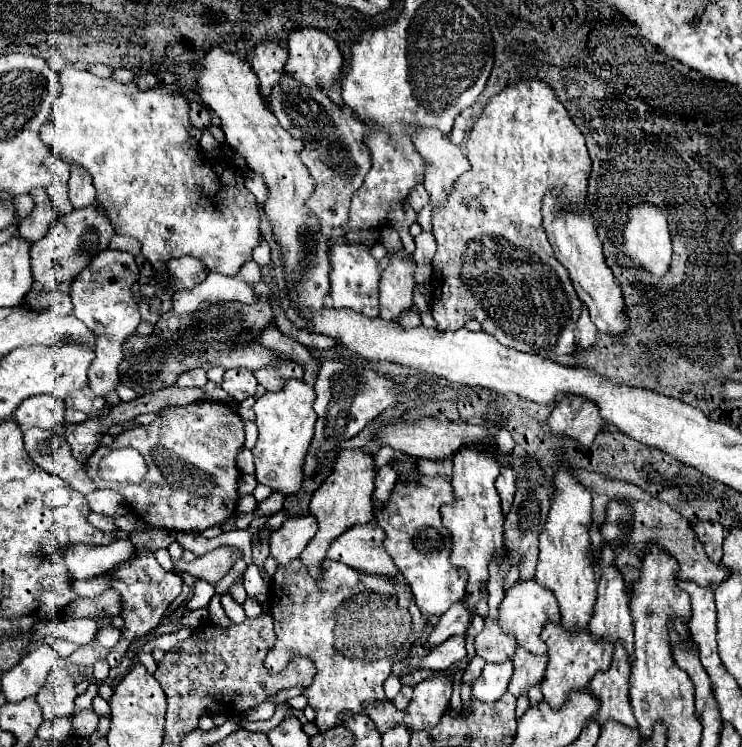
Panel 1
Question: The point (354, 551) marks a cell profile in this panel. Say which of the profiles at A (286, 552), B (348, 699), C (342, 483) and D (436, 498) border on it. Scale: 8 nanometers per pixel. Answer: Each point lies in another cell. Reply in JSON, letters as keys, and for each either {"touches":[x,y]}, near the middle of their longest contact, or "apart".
{"A":"apart","B":{"touches":[358,570]},"C":{"touches":[343,533]},"D":{"touches":[384,545]}}

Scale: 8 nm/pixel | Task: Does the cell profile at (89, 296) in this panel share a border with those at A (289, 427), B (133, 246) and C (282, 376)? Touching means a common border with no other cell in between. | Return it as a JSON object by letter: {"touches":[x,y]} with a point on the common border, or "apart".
{"A":"apart","B":{"touches":[122,251]},"C":"apart"}

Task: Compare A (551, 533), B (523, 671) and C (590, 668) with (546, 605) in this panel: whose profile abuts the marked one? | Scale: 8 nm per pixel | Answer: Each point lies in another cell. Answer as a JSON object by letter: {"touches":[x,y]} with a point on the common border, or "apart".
{"A":{"touches":[554,597]},"B":{"touches":[530,652]},"C":{"touches":[542,630]}}

